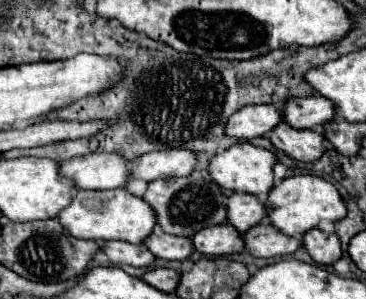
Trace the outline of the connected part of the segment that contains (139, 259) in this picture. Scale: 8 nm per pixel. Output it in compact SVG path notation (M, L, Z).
M108 240L100 246L100 252L108 256L108 260L118 266L118 264L130 264L130 266L148 266L154 258L144 250L142 244L130 244L130 242L120 242L120 240Z

